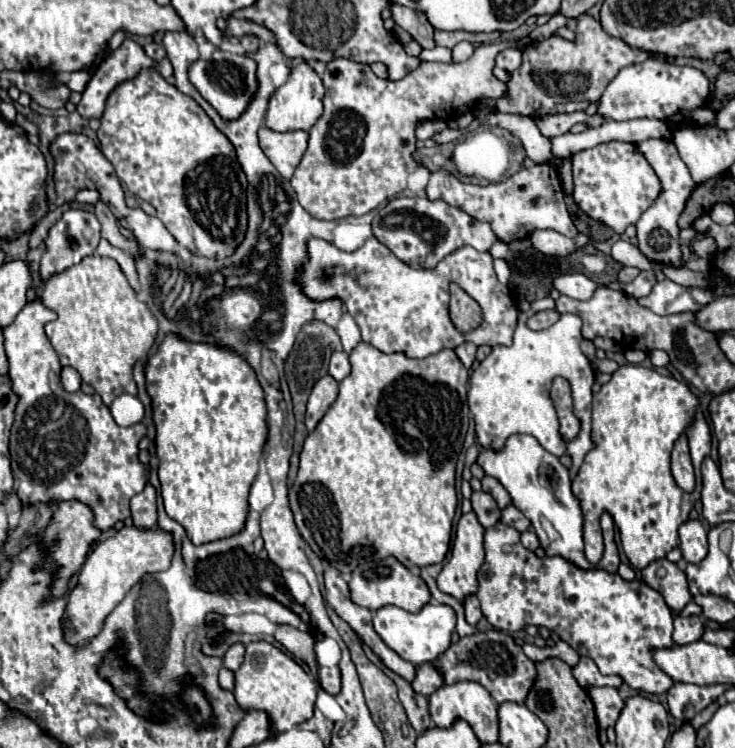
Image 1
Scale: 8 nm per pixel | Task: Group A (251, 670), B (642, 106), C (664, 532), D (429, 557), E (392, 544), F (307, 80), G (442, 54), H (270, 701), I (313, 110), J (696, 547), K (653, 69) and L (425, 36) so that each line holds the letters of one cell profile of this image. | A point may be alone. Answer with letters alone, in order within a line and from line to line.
A H
B K
C
D E
F I
G
J
L

